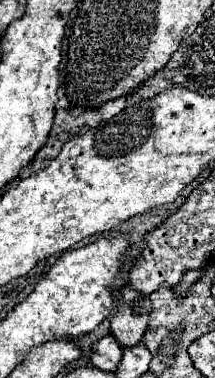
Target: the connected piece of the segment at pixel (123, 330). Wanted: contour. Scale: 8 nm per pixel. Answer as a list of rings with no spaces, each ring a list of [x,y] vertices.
[[[122,286],[118,310],[110,322],[110,332],[122,346],[134,346],[146,334],[148,316],[150,298],[146,294],[138,294],[138,290],[134,290],[132,286]]]

